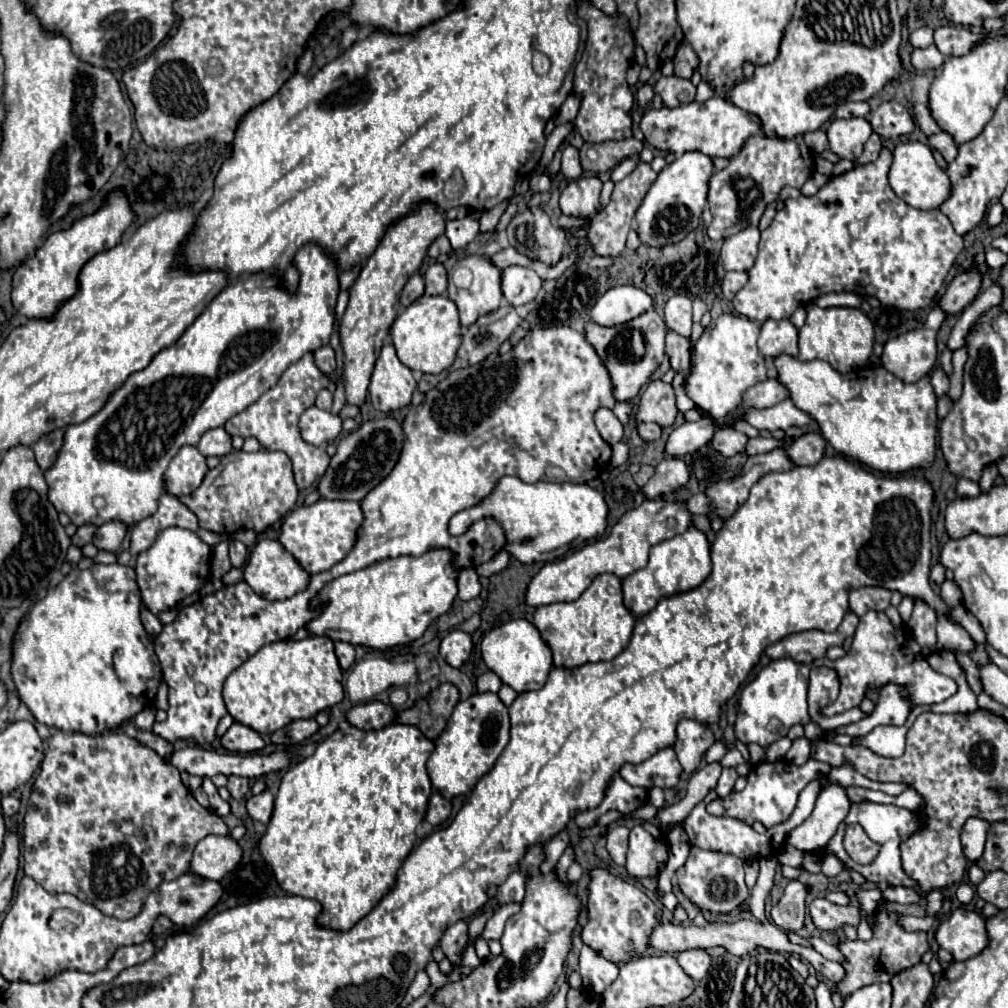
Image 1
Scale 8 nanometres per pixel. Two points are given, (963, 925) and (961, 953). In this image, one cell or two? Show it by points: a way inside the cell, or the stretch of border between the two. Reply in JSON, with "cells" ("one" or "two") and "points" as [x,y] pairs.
{"cells":"one","points":[[958,953]]}

